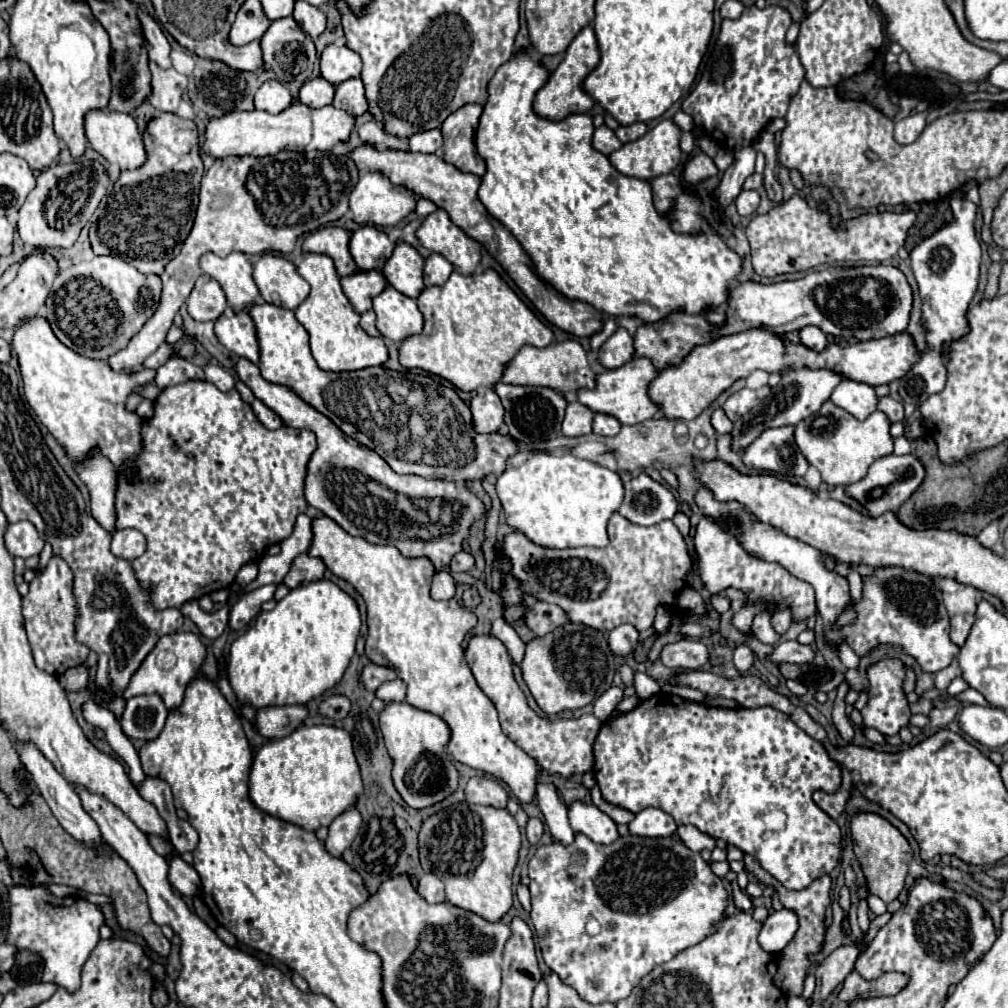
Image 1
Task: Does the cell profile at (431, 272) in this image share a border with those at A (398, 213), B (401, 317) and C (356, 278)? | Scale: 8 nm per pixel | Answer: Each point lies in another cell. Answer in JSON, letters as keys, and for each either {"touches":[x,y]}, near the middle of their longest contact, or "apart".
{"A":"apart","B":"apart","C":"apart"}

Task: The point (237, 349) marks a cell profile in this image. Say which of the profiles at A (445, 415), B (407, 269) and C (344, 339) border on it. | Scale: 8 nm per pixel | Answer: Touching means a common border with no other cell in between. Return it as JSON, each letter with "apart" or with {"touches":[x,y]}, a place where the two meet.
{"A":{"touches":[255,334]},"B":"apart","C":"apart"}

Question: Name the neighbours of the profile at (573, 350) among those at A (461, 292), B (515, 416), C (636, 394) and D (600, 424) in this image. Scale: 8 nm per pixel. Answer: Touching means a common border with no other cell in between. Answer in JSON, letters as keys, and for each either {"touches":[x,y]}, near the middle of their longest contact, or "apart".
{"A":{"touches":[517,352]},"B":{"touches":[530,386]},"C":{"touches":[588,388]},"D":"apart"}

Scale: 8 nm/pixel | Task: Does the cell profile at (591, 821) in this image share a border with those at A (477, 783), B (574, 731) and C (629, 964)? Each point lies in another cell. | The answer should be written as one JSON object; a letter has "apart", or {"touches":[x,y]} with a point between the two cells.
{"A":"apart","B":"apart","C":{"touches":[594,842]}}

